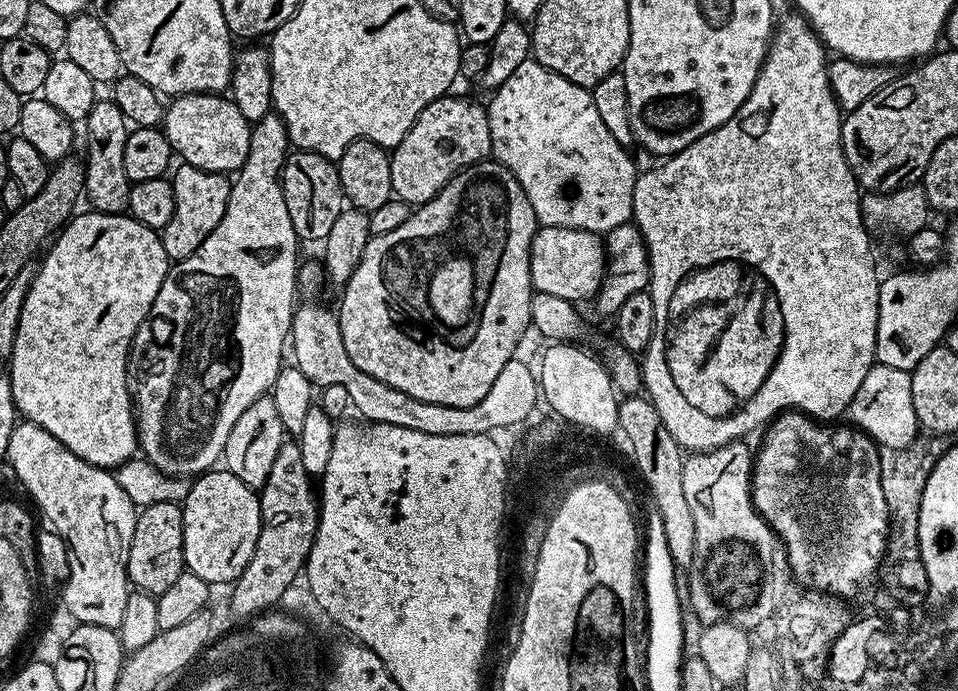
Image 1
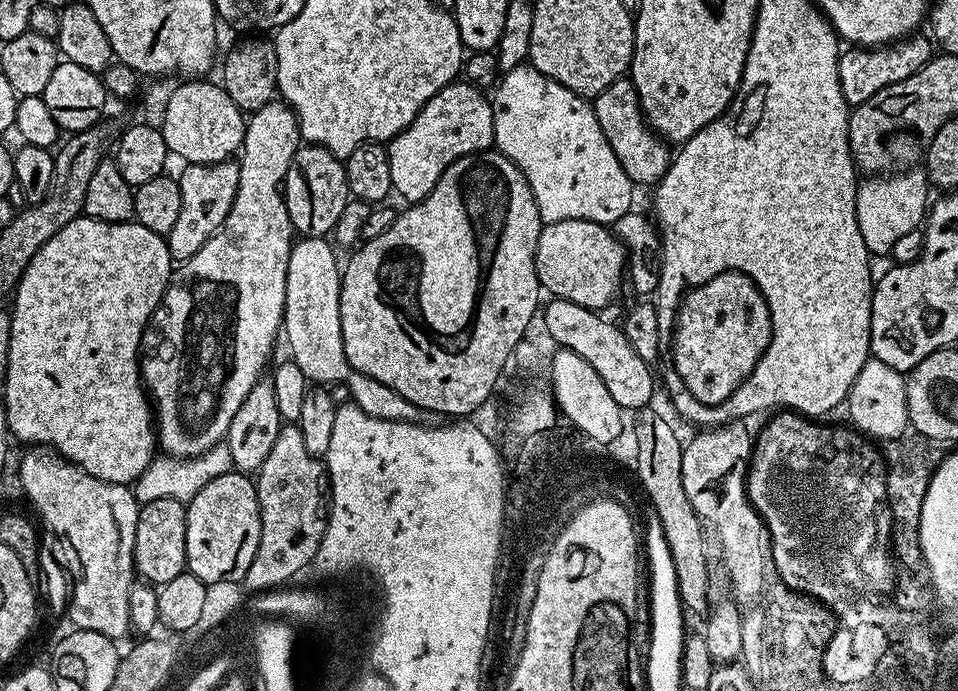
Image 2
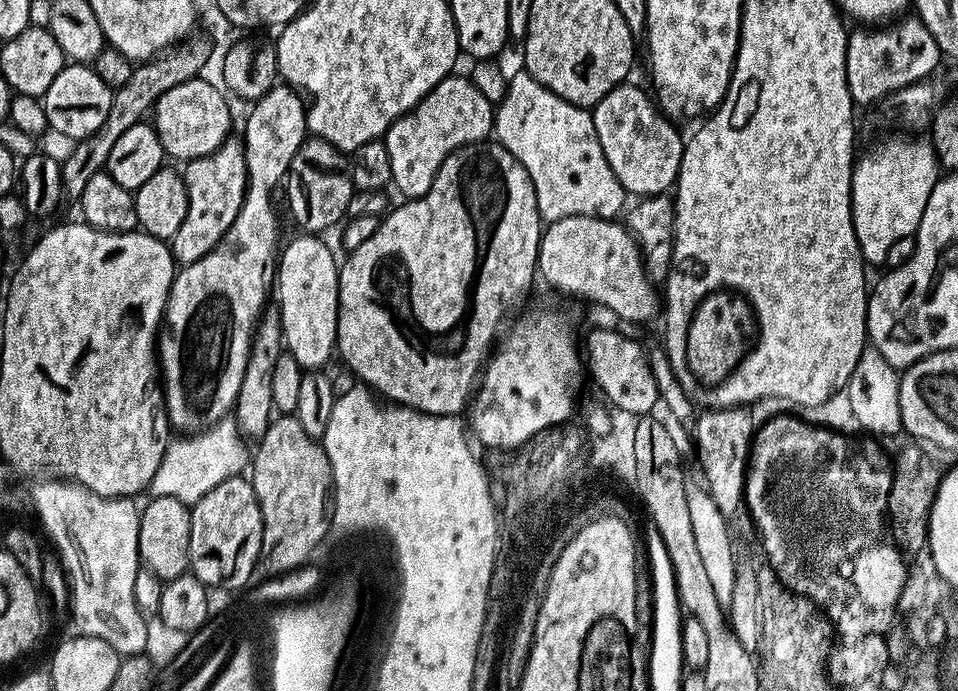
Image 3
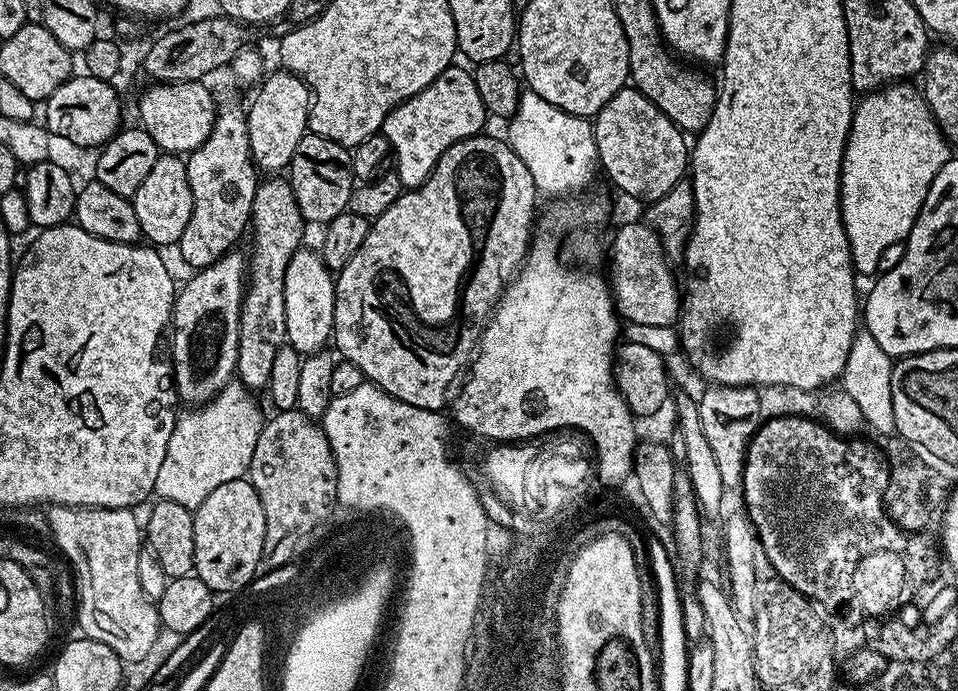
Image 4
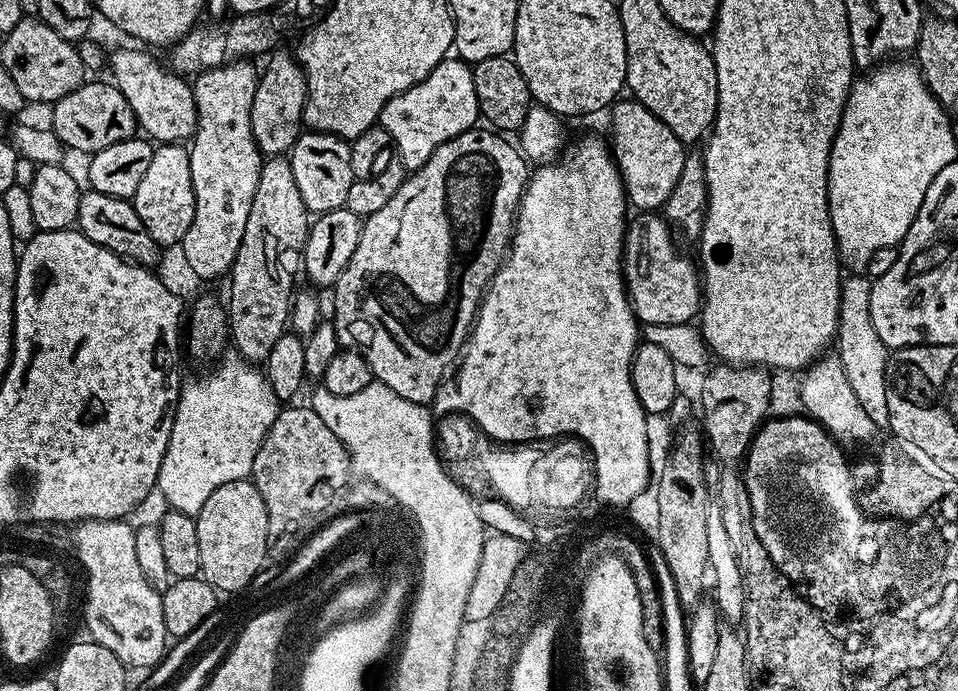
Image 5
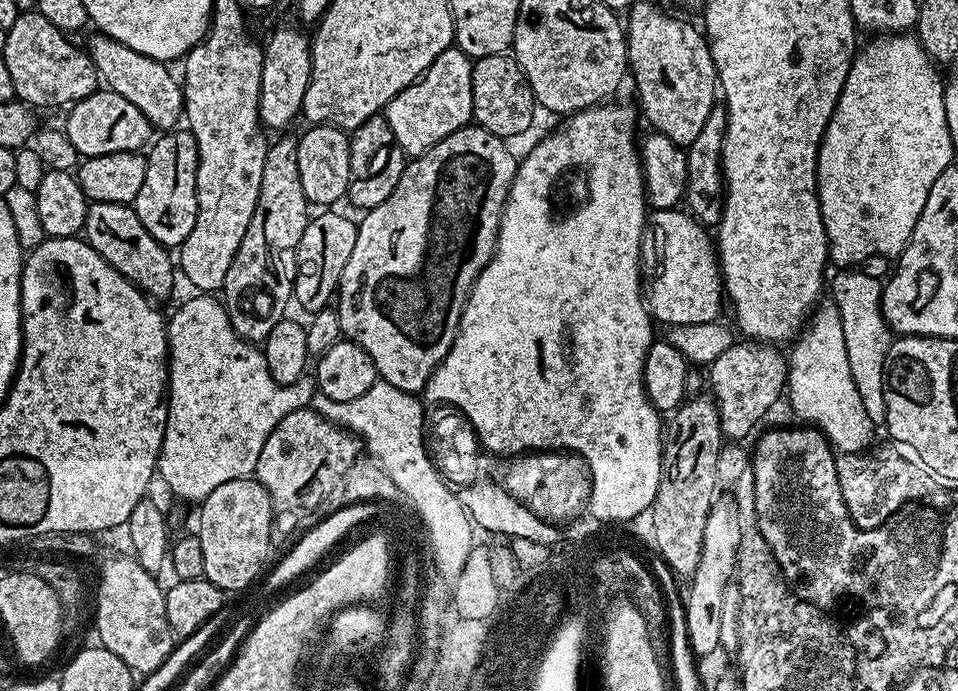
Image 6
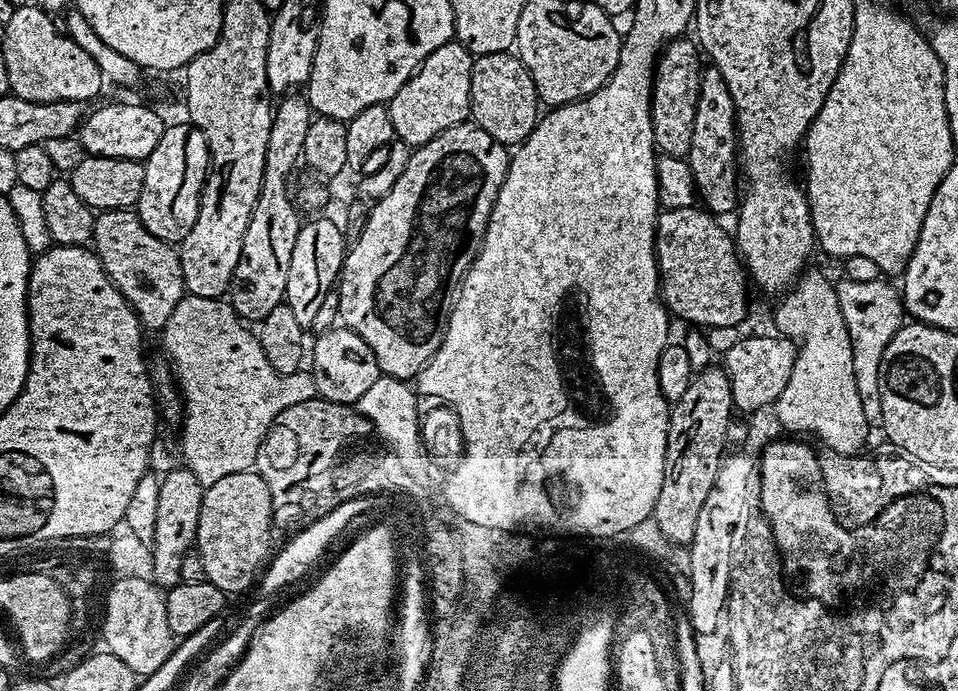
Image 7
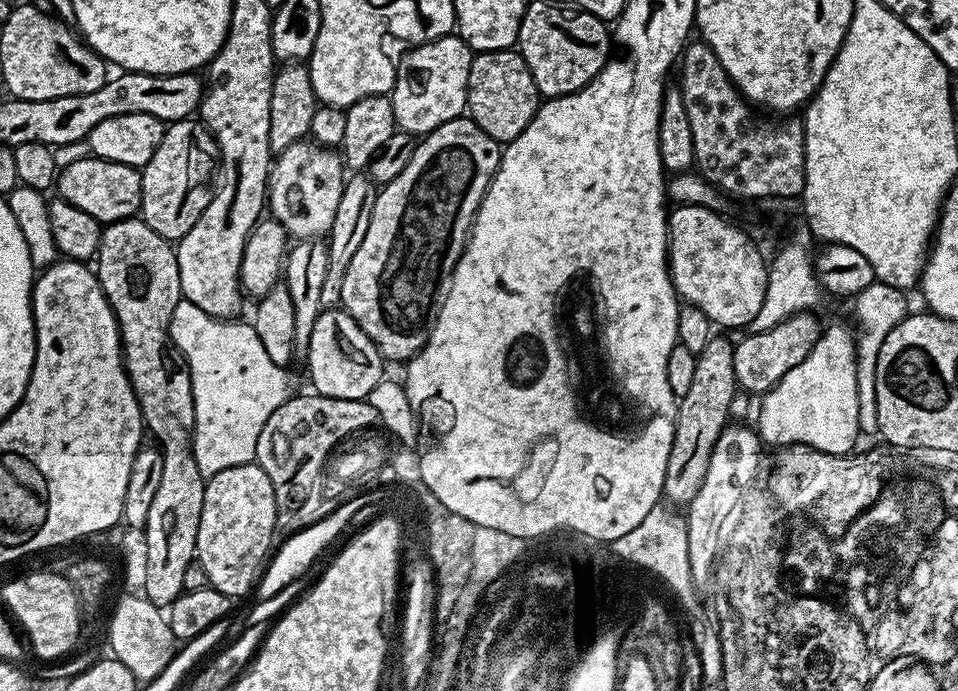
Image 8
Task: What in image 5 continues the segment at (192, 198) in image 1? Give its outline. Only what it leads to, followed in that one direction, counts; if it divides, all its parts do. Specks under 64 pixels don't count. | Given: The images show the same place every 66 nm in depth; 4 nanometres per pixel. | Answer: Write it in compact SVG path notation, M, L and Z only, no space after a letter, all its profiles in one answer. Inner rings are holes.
M243 59L222 64L218 68L206 68L195 77L192 84L193 98L197 108L197 124L196 130L190 139L188 157L190 158L190 174L194 182L194 202L196 205L194 206L194 222L190 222L190 230L186 230L182 241L182 249L184 248L184 260L188 263L189 270L200 280L216 280L219 276L227 277L231 273L232 263L238 254L238 246L242 246L242 234L246 234L246 218L250 218L250 202L254 202L254 190L258 190L258 174L262 163L262 153L260 147L256 145L256 139L250 126L250 110L256 93L258 68L255 68L252 64L255 63Z

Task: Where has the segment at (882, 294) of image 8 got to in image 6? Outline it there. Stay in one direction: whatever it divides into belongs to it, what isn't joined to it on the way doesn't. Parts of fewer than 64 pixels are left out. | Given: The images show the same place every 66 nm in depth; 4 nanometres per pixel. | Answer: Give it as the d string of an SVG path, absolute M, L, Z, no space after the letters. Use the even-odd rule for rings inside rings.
M840 270L830 280L830 300L836 304L841 316L842 333L846 338L847 361L855 389L862 398L863 409L875 426L884 424L886 418L886 390L884 389L884 367L888 347L892 345L893 333L884 320L880 308L880 299L884 293L884 284L870 278L863 270Z

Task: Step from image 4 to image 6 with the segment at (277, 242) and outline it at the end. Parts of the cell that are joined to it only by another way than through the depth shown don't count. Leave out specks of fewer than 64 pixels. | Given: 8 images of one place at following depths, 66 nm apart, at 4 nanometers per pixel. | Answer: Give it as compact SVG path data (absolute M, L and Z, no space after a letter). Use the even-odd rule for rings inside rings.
M295 135L284 136L281 140L276 141L273 139L268 146L266 166L262 166L262 186L258 190L258 202L254 206L254 218L250 218L250 226L246 230L246 235L242 238L242 246L238 246L238 254L234 254L234 262L230 262L230 270L226 270L226 278L224 279L224 287L222 289L222 303L224 309L228 312L228 317L234 326L234 330L242 339L251 340L253 342L263 342L270 334L270 330L274 330L274 326L278 326L278 322L285 319L287 312L284 311L287 310L288 303L291 305L294 300L294 289L296 287L296 251L298 250L298 242L302 242L302 234L306 230L309 219L310 205L306 198L306 194L302 190L302 178L298 178L298 139Z

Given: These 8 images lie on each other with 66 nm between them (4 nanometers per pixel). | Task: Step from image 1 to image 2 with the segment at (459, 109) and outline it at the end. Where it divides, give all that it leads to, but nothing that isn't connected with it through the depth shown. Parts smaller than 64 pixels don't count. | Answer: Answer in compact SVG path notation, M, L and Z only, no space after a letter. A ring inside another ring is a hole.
M447 84L422 106L410 126L387 141L392 192L400 195L404 202L425 200L430 190L434 190L438 178L442 178L446 166L472 152L487 152L493 144L494 114L491 99L475 84Z

